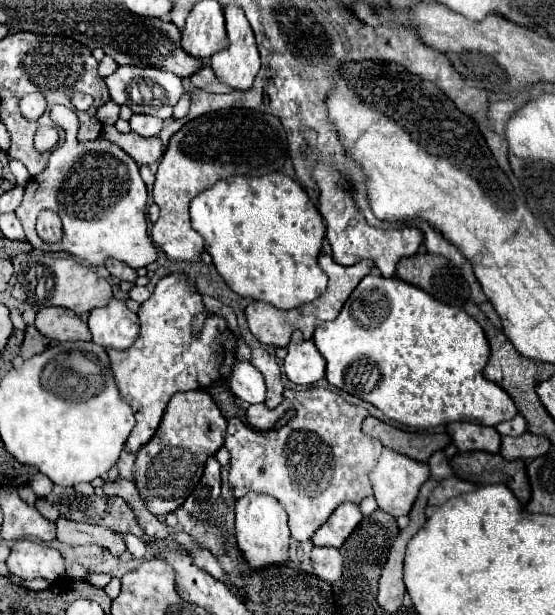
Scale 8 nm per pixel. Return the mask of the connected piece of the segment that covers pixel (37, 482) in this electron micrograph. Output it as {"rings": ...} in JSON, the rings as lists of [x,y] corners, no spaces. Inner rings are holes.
{"rings":[[[36,473],[36,475],[30,477],[30,487],[34,489],[36,497],[46,497],[52,491],[52,481],[46,475]]]}

